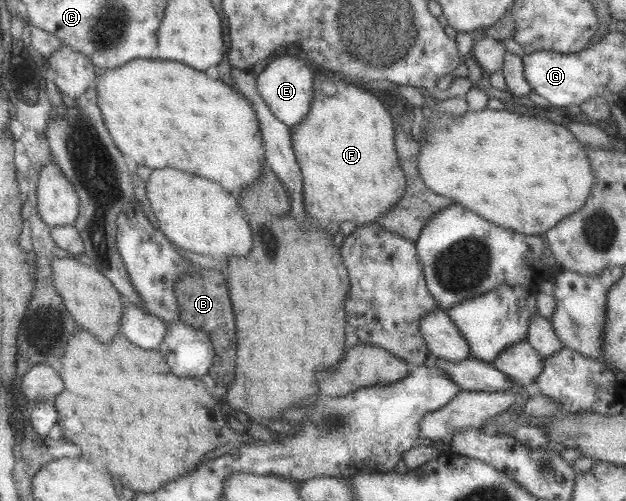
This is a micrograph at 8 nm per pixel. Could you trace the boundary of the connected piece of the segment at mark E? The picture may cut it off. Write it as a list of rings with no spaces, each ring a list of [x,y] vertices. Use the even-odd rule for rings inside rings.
[[[284,54],[270,62],[257,79],[258,93],[268,103],[270,110],[280,121],[291,128],[298,126],[312,111],[315,102],[316,68],[306,58],[300,60],[295,55]]]

